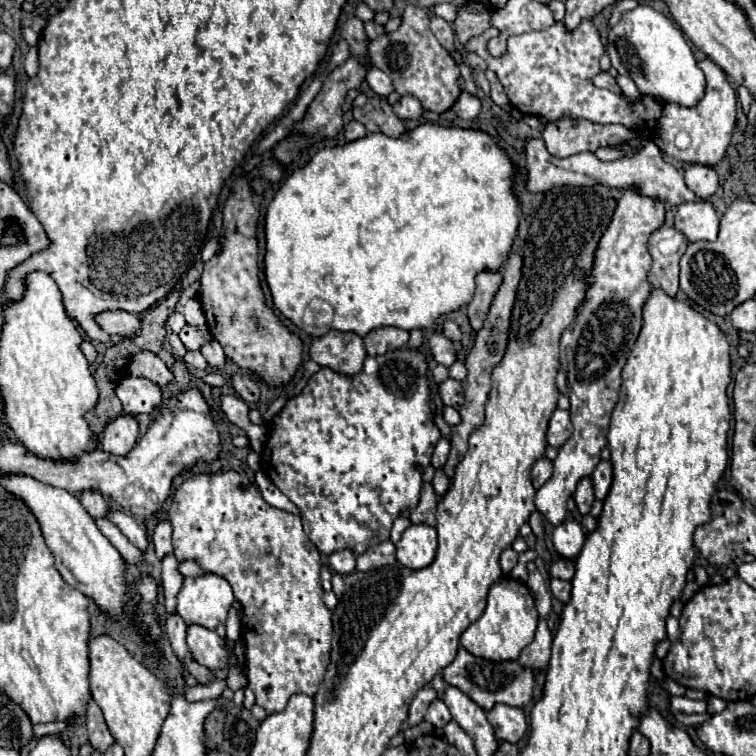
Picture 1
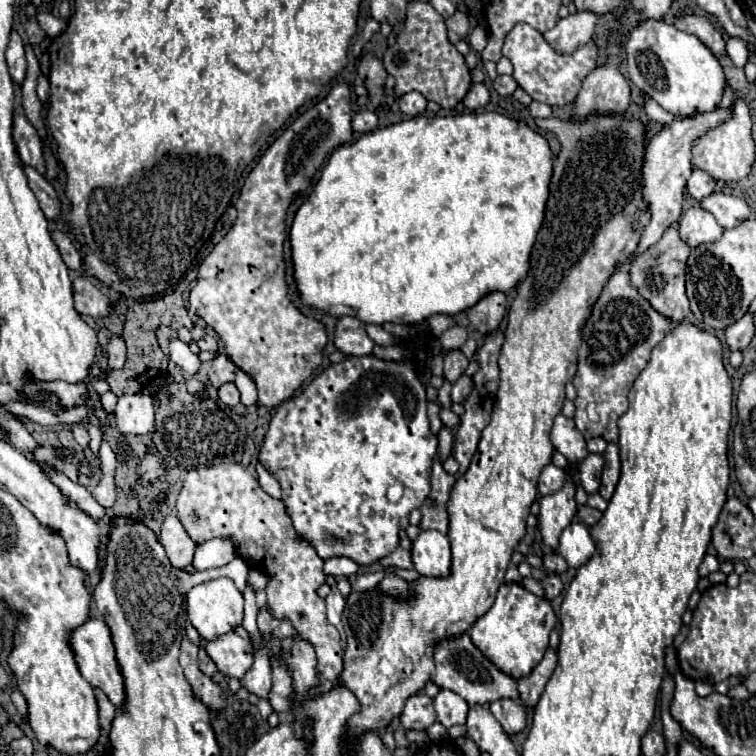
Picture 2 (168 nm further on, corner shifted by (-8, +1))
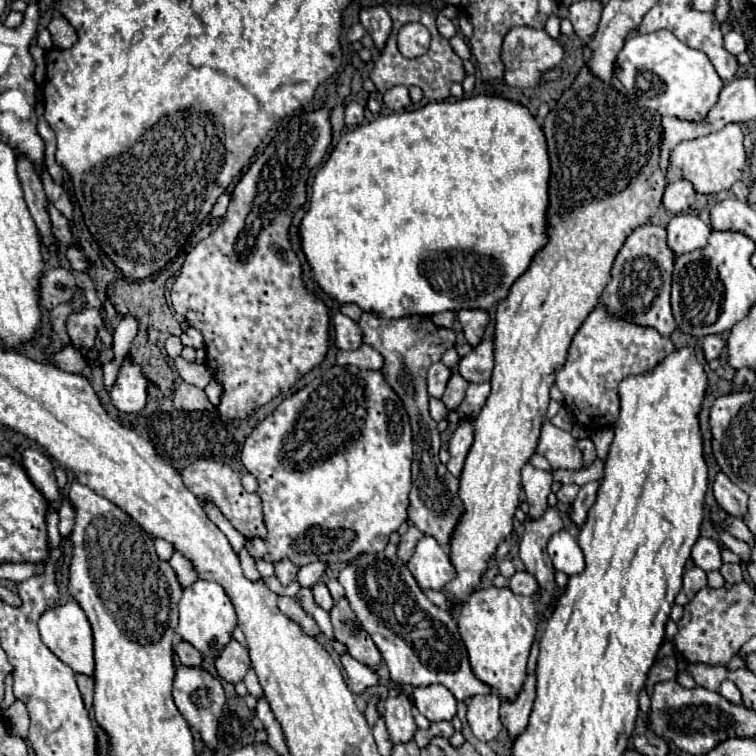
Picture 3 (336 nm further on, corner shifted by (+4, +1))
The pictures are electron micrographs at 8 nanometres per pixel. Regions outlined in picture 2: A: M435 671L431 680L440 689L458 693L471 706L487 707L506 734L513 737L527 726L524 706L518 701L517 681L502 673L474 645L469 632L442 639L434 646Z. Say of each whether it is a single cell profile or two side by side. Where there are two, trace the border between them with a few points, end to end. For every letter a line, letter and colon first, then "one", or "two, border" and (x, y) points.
A: two, border (517, 701), (504, 697), (492, 700), (486, 706)

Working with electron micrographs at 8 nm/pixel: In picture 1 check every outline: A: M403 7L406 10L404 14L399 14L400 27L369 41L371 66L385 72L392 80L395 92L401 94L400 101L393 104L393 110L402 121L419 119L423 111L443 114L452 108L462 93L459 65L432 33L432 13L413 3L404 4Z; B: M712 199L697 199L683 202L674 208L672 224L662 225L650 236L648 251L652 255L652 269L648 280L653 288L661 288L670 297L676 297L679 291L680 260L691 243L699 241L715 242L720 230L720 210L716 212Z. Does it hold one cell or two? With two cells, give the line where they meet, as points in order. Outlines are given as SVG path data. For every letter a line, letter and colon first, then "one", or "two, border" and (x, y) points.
A: two, border (401, 96), (404, 94), (412, 95), (420, 103), (423, 110)
B: two, border (671, 225), (681, 232), (691, 242)

